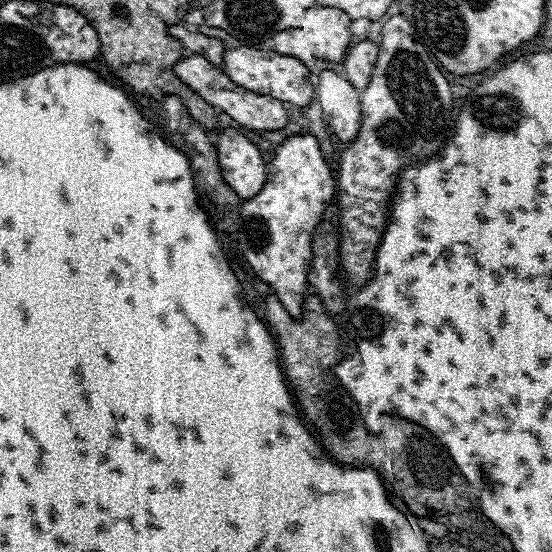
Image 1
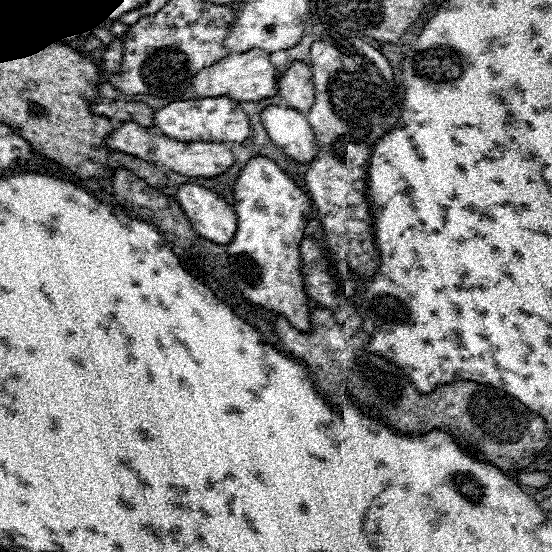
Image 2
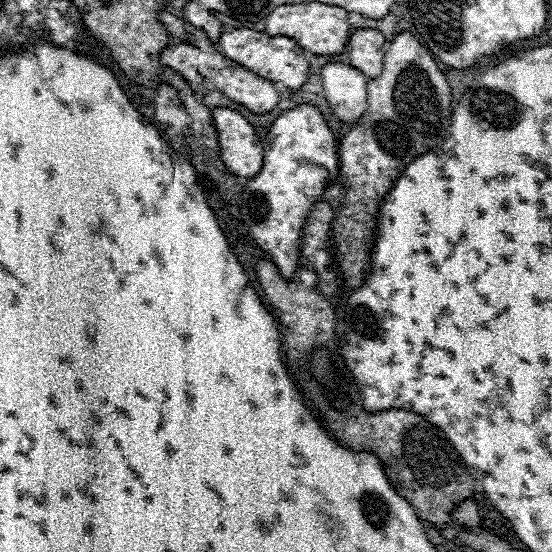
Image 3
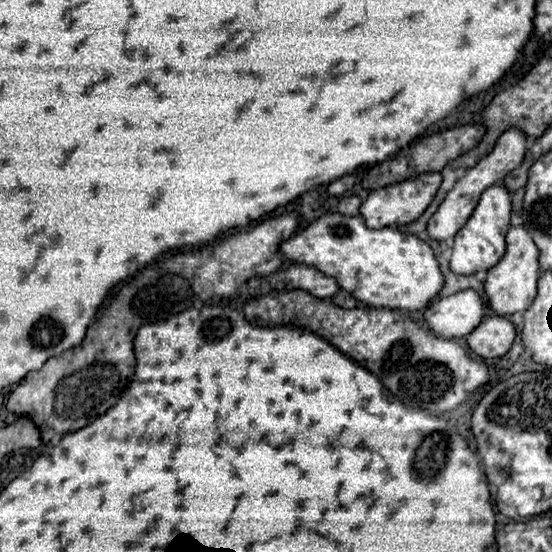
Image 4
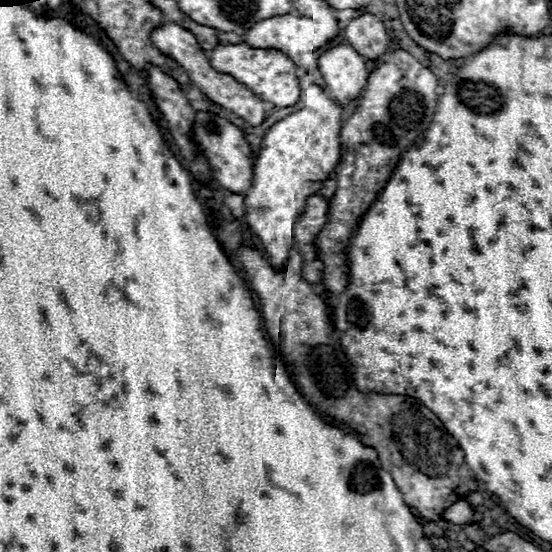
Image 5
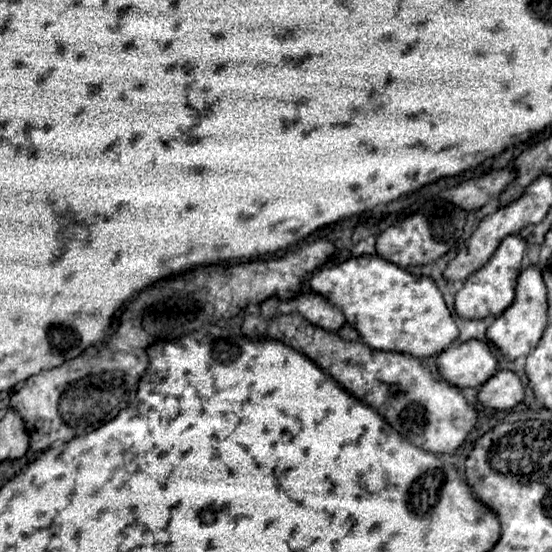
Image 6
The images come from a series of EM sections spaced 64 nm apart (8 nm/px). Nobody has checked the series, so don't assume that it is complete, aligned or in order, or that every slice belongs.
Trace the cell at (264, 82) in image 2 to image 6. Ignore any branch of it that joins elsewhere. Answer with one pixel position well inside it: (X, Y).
(514, 333)

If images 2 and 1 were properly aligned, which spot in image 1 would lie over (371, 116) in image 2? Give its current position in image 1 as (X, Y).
(413, 135)

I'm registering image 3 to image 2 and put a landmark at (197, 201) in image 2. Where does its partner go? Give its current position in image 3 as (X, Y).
(233, 130)

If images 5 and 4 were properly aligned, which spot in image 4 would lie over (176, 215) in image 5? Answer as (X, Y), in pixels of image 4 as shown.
(342, 147)

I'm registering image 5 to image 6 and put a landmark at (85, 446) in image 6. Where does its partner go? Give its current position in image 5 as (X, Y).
(467, 437)

